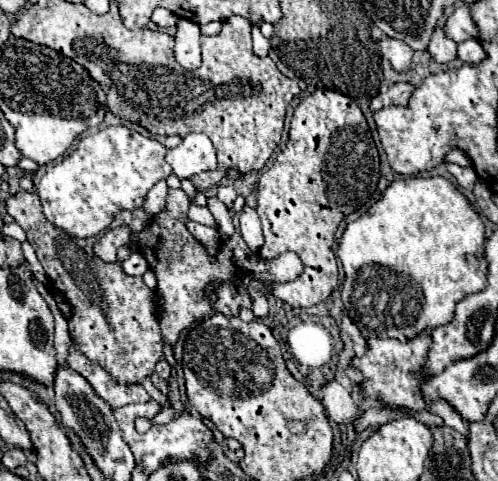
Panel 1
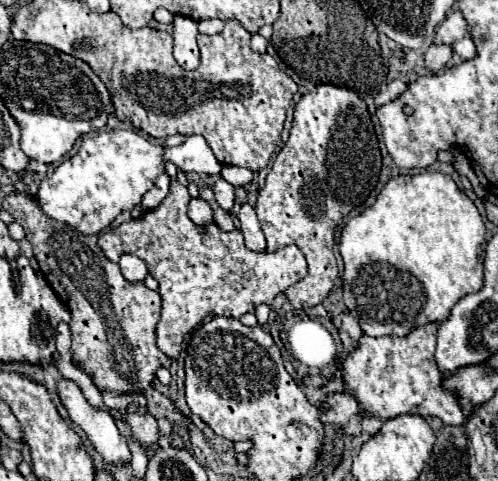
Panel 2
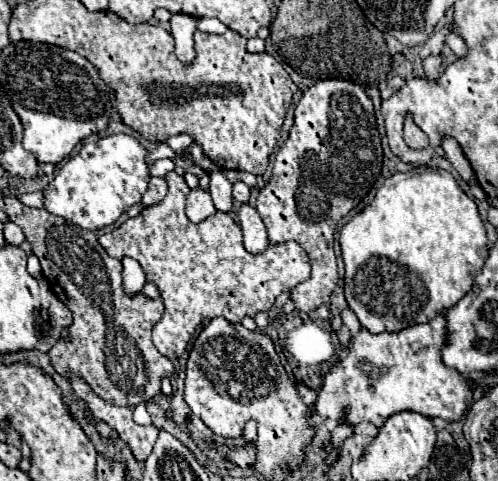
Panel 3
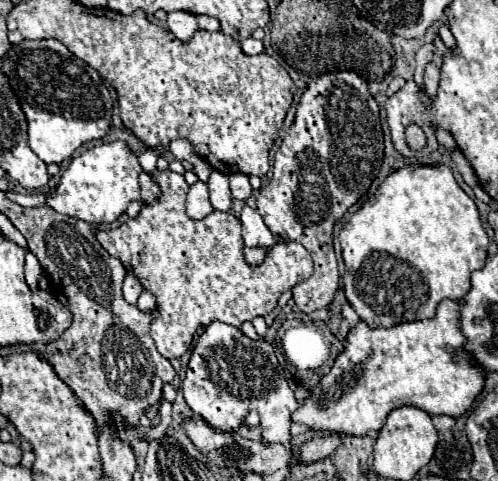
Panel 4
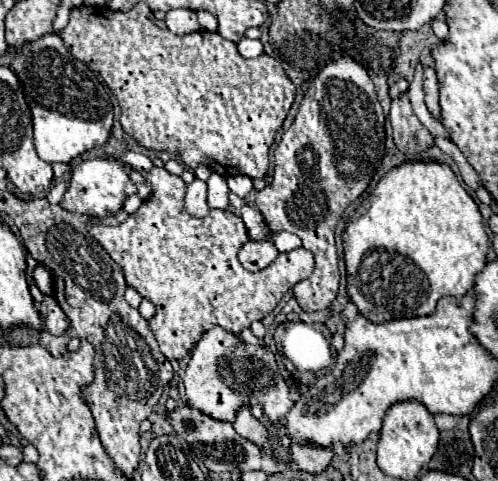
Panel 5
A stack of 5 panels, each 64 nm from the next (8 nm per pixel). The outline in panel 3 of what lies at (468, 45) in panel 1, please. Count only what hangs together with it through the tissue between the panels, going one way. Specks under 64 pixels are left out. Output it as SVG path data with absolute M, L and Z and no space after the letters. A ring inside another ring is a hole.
M448 32L448 36L446 36L446 44L450 46L450 50L452 50L456 56L464 56L464 52L466 52L466 48L464 48L464 40L460 40L454 32Z

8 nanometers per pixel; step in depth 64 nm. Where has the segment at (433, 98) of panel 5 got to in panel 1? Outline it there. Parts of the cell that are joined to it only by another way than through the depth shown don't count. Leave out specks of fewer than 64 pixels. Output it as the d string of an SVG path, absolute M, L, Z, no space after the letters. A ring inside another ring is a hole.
M436 28L432 34L432 40L428 44L428 54L436 64L448 64L456 58L456 42L448 40L442 32L442 28Z

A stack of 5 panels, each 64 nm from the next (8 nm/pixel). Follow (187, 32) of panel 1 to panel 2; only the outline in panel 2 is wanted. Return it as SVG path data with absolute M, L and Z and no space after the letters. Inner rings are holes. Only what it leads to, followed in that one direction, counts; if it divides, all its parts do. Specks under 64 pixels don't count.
M174 16L172 22L172 36L174 36L174 58L184 70L196 68L200 62L196 36L198 36L198 22L186 16Z

